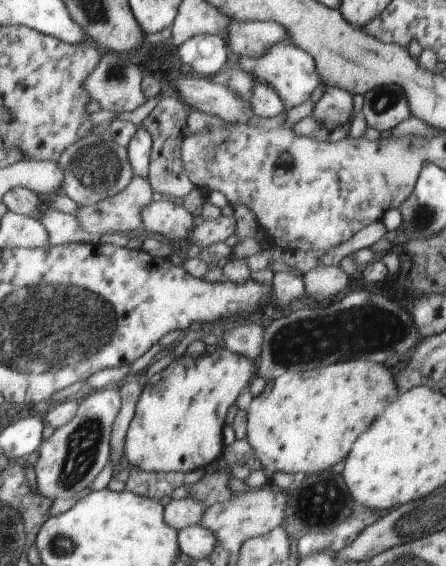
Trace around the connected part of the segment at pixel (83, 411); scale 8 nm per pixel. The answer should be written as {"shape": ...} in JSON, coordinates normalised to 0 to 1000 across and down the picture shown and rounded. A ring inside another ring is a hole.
{"shape":[[[235,684],[204,694],[177,712],[168,737],[150,751],[123,758],[114,772],[94,777],[83,793],[87,807],[76,822],[87,875],[105,882],[157,882],[193,871],[204,850],[231,832],[244,814],[244,769],[262,740],[274,701],[262,687]]]}

